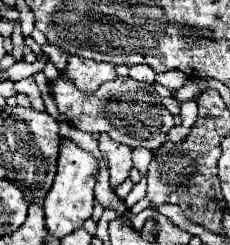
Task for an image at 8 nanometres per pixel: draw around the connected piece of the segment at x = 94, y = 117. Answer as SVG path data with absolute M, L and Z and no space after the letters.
M58 77L50 83L50 93L58 105L58 111L66 115L76 129L88 133L108 133L116 143L128 147L146 147L154 151L166 141L168 131L174 127L172 113L162 105L162 97L152 89L152 85L130 77L116 77L114 81L104 83L96 93L80 91L68 79Z

